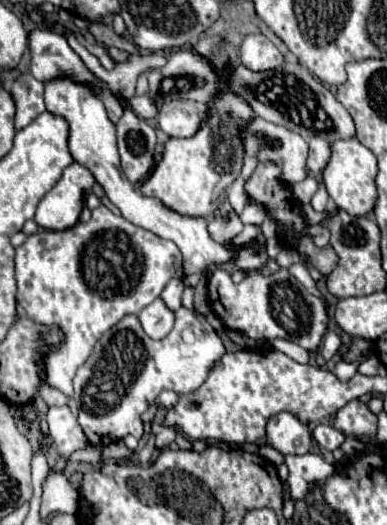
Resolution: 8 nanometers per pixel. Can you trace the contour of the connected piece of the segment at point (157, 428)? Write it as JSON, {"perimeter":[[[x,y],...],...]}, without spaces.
{"perimeter":[[[154,424],[152,426],[152,434],[154,434],[154,438],[156,438],[156,448],[160,450],[160,448],[166,448],[170,442],[174,442],[174,438],[176,438],[176,428],[172,428],[172,426],[160,426],[160,424]]]}

